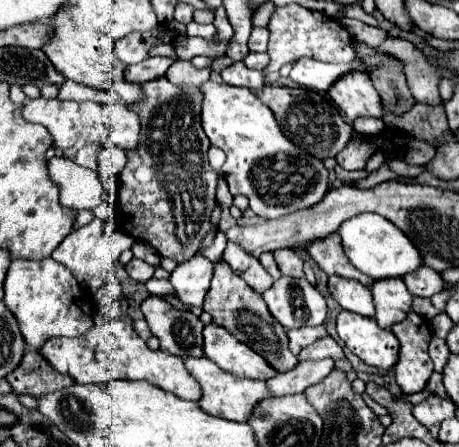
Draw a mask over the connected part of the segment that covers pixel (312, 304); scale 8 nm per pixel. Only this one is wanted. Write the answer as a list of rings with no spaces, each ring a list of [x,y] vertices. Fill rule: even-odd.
[[[281,276],[267,292],[263,292],[263,300],[275,320],[287,330],[319,326],[327,316],[325,298],[305,278]]]

